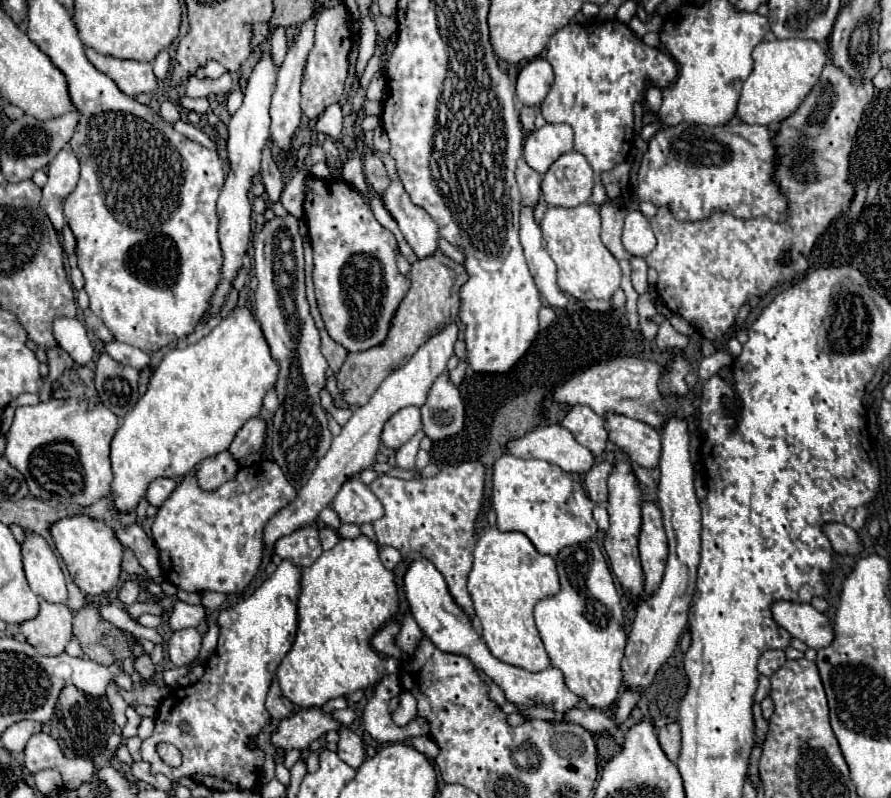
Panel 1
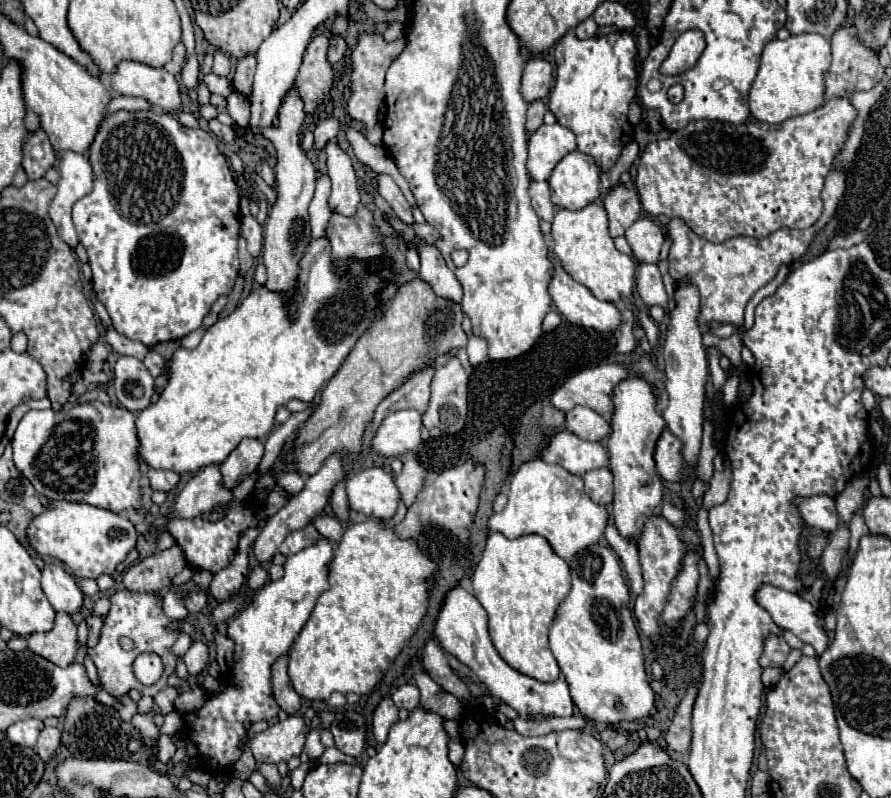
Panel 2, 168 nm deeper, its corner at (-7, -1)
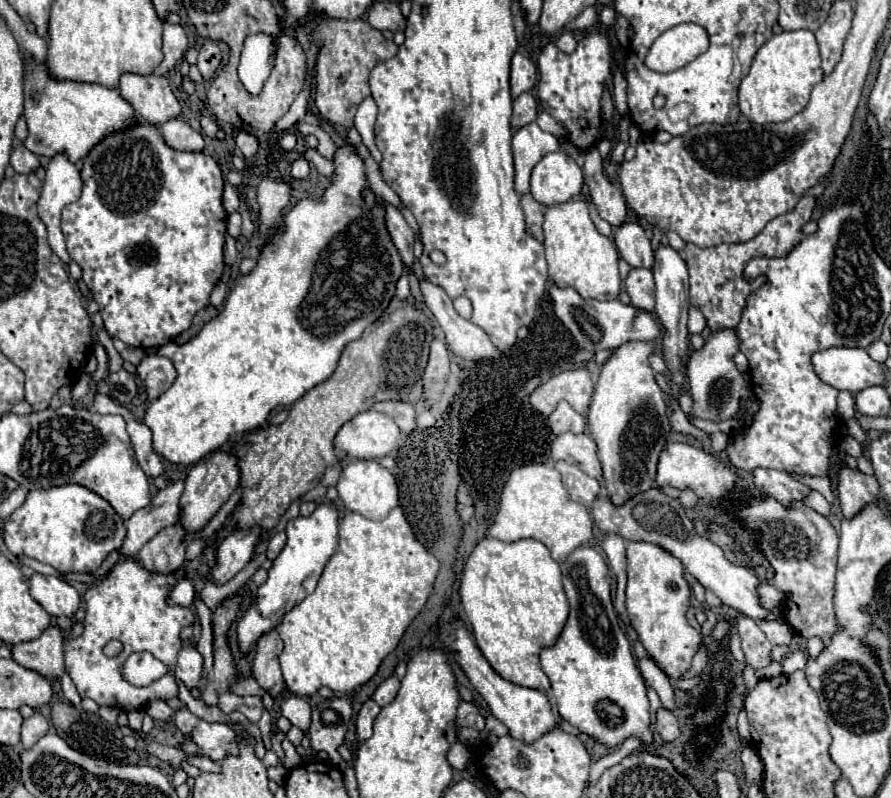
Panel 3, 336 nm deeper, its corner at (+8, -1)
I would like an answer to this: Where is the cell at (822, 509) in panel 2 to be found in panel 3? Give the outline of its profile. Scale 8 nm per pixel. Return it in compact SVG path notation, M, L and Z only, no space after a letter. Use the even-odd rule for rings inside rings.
M755 469L753 481L767 497L777 499L783 507L791 507L793 501L803 501L811 493L805 483L775 469Z

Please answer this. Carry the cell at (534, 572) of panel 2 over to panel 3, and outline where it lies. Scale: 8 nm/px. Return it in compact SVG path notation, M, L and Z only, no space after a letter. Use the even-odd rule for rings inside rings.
M483 537L475 545L473 553L467 557L467 563L461 573L459 595L461 595L461 605L471 625L475 643L485 655L485 659L489 661L489 665L503 679L511 683L539 689L539 691L549 691L551 685L539 665L539 651L555 643L569 615L569 603L561 585L561 569L551 559L549 549L541 541L535 541L535 539L519 539L513 543L503 543L493 537Z

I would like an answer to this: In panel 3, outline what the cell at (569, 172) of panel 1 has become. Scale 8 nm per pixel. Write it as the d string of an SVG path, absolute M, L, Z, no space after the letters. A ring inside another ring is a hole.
M565 151L545 155L531 173L531 195L541 205L557 205L581 195L583 173Z

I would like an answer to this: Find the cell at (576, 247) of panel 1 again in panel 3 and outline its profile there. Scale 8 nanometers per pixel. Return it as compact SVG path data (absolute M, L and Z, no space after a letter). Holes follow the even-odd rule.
M571 199L561 205L553 205L545 211L543 221L543 247L549 265L549 277L555 281L557 287L573 287L585 299L617 299L621 277L619 277L619 253L613 239L603 237L597 233L587 201Z

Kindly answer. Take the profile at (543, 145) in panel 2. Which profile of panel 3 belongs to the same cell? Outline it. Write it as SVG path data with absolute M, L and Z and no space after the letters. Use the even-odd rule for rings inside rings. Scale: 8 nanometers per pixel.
M529 123L513 135L513 157L515 157L515 189L517 193L529 191L529 177L533 167L551 151L559 151L561 143L555 135L539 129L537 123Z

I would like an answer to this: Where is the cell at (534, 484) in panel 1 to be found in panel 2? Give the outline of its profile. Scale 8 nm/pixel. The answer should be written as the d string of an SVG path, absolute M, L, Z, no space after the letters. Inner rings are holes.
M542 459L528 461L516 475L510 477L510 493L504 511L492 513L488 527L508 539L522 535L542 535L562 559L572 559L578 551L594 545L606 529L608 511L604 505L592 503L584 493L582 477L568 473L564 467Z

